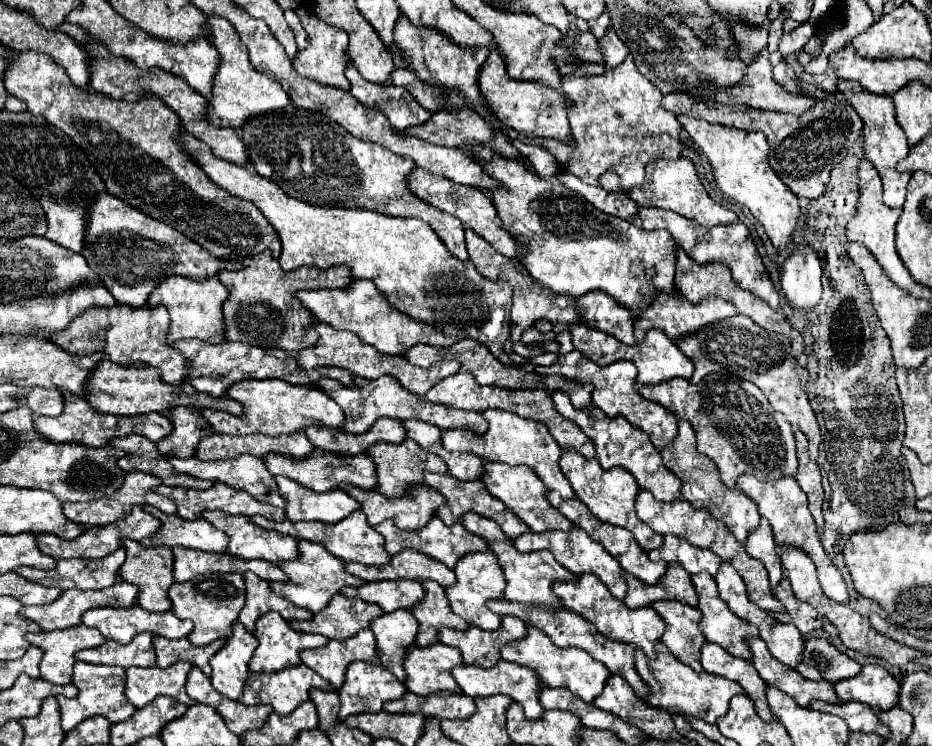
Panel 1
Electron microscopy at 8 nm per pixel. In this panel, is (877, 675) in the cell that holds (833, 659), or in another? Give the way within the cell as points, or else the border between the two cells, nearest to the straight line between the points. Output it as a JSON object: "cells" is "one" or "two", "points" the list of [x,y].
{"cells":"two","points":[[834,685],[837,682],[840,682],[841,680],[853,678],[853,676],[859,674],[859,672],[861,672],[862,665]]}

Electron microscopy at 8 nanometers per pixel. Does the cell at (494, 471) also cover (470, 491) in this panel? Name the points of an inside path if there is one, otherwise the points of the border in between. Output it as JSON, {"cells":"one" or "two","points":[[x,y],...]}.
{"cells":"two","points":[[481,479],[487,487],[489,494],[501,500],[515,516],[518,516],[529,526],[530,531]]}

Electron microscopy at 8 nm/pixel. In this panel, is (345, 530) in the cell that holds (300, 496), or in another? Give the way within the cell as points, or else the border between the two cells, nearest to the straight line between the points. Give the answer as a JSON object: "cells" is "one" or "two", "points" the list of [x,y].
{"cells":"two","points":[[286,519],[289,519],[291,522],[319,521],[337,523],[360,509]]}

